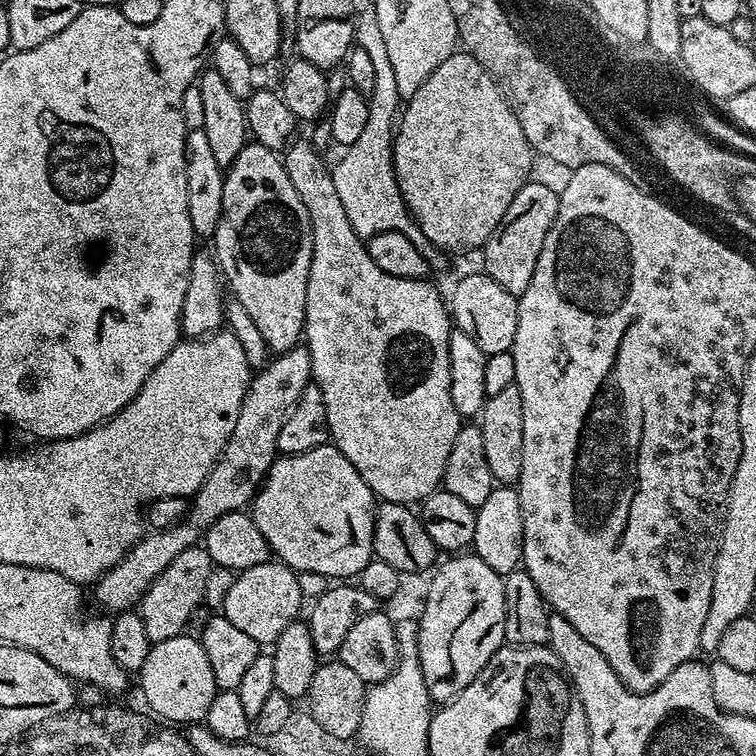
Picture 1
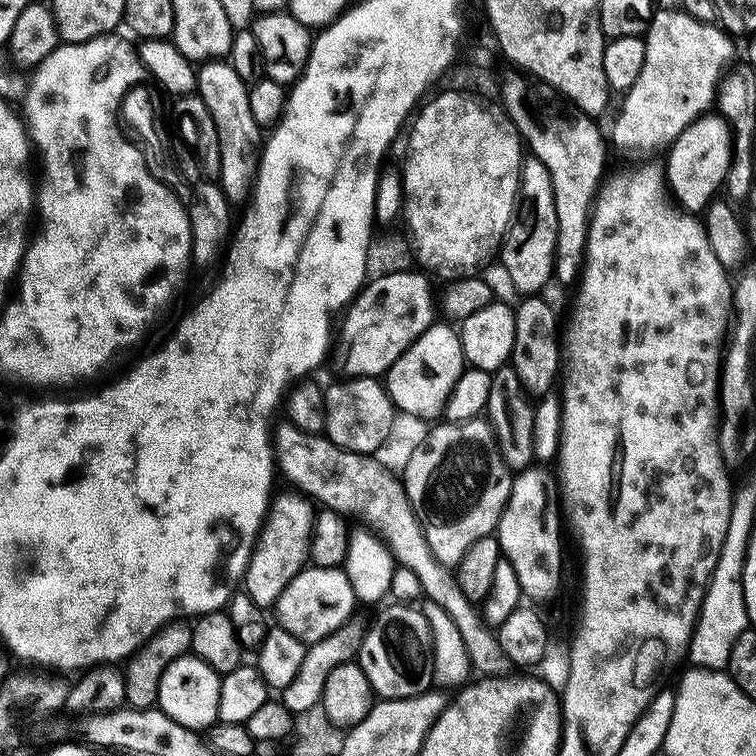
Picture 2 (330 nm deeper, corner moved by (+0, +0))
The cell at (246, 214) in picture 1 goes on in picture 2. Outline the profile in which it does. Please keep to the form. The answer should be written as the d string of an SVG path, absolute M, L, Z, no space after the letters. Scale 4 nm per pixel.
M223 59L209 60L199 65L196 74L196 92L206 102L206 110L210 110L210 118L214 118L214 126L218 126L218 142L220 143L220 178L219 185L228 195L229 201L236 202L244 195L249 195L253 187L258 161L262 151L262 125L254 122L254 114L250 114L249 85L238 78L238 70L234 70L231 62Z

